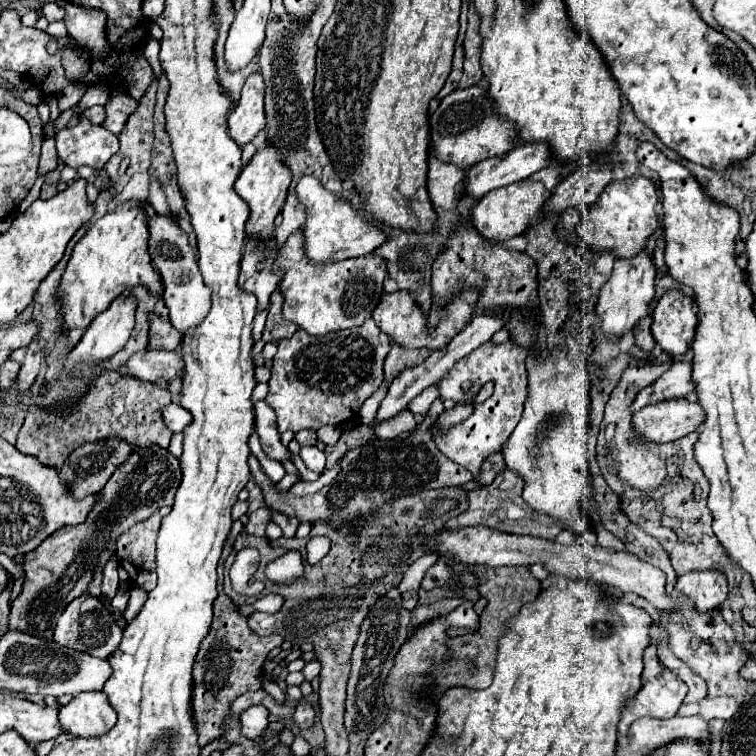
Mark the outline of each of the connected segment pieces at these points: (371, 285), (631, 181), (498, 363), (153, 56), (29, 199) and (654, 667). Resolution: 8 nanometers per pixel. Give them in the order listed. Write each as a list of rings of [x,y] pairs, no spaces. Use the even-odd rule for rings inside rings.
[[[299,230],[291,234],[287,242],[281,246],[275,260],[275,270],[283,272],[283,278],[279,284],[279,290],[283,292],[283,298],[285,298],[283,318],[291,320],[297,328],[303,328],[313,336],[361,326],[377,306],[377,286],[379,286],[379,298],[381,298],[383,280],[387,276],[385,260],[371,254],[361,258],[347,258],[343,262],[329,264],[329,266],[309,264],[301,248]]]
[[[631,176],[623,182],[611,182],[599,200],[585,212],[583,222],[577,232],[587,242],[589,248],[599,252],[613,252],[617,258],[633,258],[645,250],[649,236],[657,232],[659,216],[655,206],[659,204],[659,194],[653,180],[645,176]]]
[[[485,342],[483,346],[479,346],[477,350],[473,350],[467,358],[459,360],[449,372],[435,382],[438,389],[441,390],[441,398],[447,400],[471,400],[479,388],[493,380],[495,382],[495,392],[489,400],[485,400],[483,404],[479,404],[479,408],[473,410],[473,414],[455,424],[447,434],[439,434],[435,428],[431,428],[431,434],[437,442],[437,448],[451,458],[453,462],[465,466],[471,474],[477,474],[483,460],[491,454],[491,452],[499,452],[503,450],[505,440],[511,436],[515,424],[521,420],[521,412],[523,412],[523,402],[527,396],[527,368],[525,368],[525,358],[527,358],[527,350],[519,348],[511,342],[503,342],[499,346]],[[463,382],[473,382],[473,386],[469,390],[463,390]]]
[[[148,37],[142,44],[141,48],[142,53],[145,56],[146,60],[149,62],[149,65],[151,66],[153,72],[155,73],[155,76],[159,78],[159,76],[163,72],[158,58],[160,51],[159,41],[152,37]]]
[[[46,174],[37,177],[37,179],[35,181],[35,184],[33,185],[33,187],[29,191],[29,194],[27,195],[27,197],[25,198],[25,200],[23,200],[23,202],[21,202],[21,204],[18,206],[18,210],[19,210],[20,214],[23,214],[23,212],[25,212],[25,210],[35,200],[37,200],[39,198],[43,182],[45,181],[45,176],[46,176]]]
[[[649,646],[643,654],[643,662],[645,662],[645,670],[643,670],[643,688],[637,692],[635,698],[631,698],[627,702],[627,706],[623,708],[623,714],[621,714],[621,722],[619,722],[619,734],[625,736],[629,732],[629,726],[637,720],[637,718],[643,718],[643,716],[649,716],[649,718],[671,718],[677,714],[679,706],[683,704],[683,698],[687,694],[687,686],[685,682],[673,674],[669,668],[665,668],[659,658],[657,658],[657,652],[655,652],[655,646]]]

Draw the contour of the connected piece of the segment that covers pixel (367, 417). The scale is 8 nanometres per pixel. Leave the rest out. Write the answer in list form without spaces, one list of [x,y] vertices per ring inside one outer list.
[[[383,382],[383,384],[369,397],[359,410],[361,423],[369,425],[373,422],[375,414],[380,406],[381,401],[387,394],[387,390],[391,382]]]

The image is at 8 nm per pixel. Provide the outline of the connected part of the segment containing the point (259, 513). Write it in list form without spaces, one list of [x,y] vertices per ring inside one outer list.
[[[265,506],[265,508],[255,510],[255,512],[249,516],[249,522],[247,522],[245,530],[247,530],[249,534],[263,536],[263,534],[265,534],[265,526],[271,522],[273,514],[277,514],[277,512],[275,512],[275,510],[271,510],[271,508],[267,508],[267,506]]]

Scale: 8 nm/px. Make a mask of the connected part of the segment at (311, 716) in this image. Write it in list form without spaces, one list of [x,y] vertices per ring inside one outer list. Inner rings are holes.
[[[299,702],[295,706],[295,714],[293,714],[293,722],[299,730],[307,730],[313,726],[313,720],[315,720],[315,708],[307,702]]]

